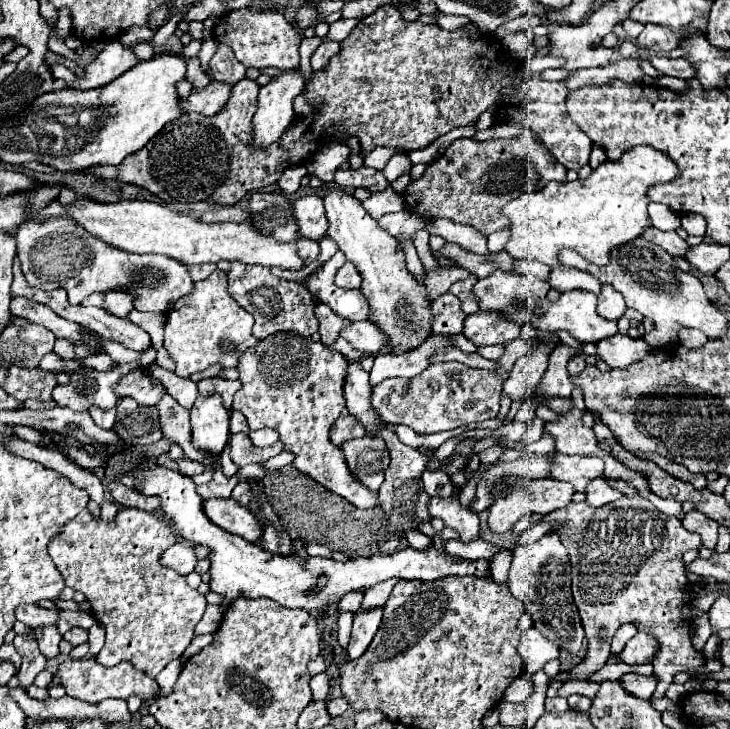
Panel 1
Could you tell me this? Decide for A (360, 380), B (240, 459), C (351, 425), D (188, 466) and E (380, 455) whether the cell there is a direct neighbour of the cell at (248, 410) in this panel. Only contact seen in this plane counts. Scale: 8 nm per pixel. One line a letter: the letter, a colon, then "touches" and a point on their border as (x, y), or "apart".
A: touches (344, 384)
B: touches (283, 444)
C: touches (329, 433)
D: apart
E: touches (352, 472)

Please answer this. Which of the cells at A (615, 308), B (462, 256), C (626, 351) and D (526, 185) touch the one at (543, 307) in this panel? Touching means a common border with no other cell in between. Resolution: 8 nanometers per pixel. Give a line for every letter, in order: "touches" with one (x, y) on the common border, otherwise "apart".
A: touches (599, 313)
B: touches (497, 269)
C: touches (606, 337)
D: apart

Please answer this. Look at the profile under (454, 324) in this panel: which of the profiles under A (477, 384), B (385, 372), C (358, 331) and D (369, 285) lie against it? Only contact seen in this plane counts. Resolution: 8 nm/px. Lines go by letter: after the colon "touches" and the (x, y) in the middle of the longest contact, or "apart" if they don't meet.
A: apart
B: touches (440, 333)
C: apart
D: touches (431, 317)

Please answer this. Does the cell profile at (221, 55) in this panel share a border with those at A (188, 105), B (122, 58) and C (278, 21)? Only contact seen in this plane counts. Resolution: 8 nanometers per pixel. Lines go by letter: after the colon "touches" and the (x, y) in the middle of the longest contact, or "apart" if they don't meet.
A: touches (222, 82)
B: apart
C: touches (234, 54)

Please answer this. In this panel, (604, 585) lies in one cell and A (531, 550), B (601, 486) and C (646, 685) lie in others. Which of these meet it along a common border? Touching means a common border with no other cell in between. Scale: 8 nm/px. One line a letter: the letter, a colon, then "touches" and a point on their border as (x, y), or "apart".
A: touches (571, 581)
B: touches (604, 504)
C: touches (656, 684)

